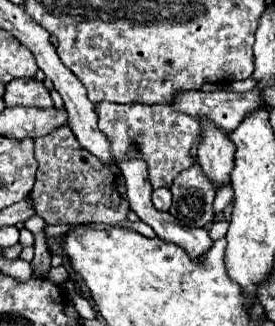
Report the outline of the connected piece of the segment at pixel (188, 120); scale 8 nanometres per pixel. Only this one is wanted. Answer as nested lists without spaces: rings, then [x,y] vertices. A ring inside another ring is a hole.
[[[103,101],[95,107],[95,111],[99,115],[99,129],[111,141],[111,149],[117,161],[127,159],[127,151],[133,143],[139,145],[139,151],[149,165],[149,181],[153,189],[169,187],[179,171],[187,169],[195,161],[191,155],[199,141],[199,121],[171,105],[117,105]]]

